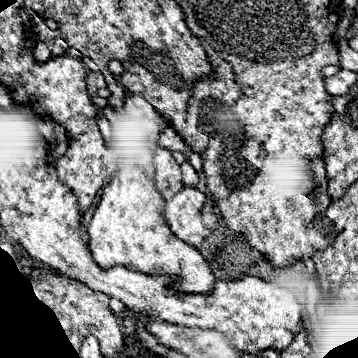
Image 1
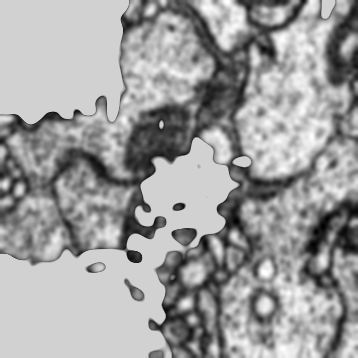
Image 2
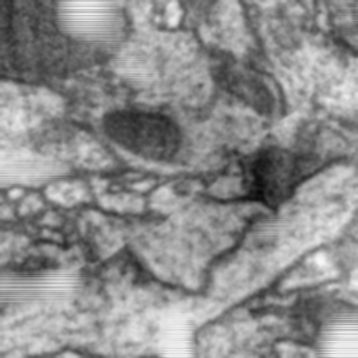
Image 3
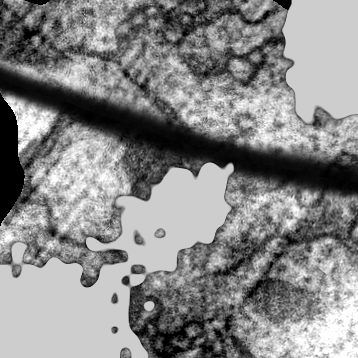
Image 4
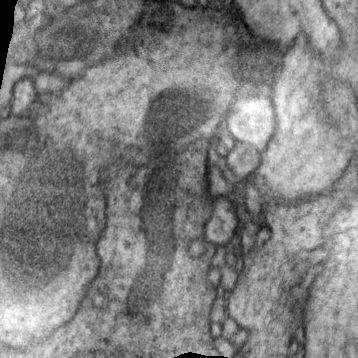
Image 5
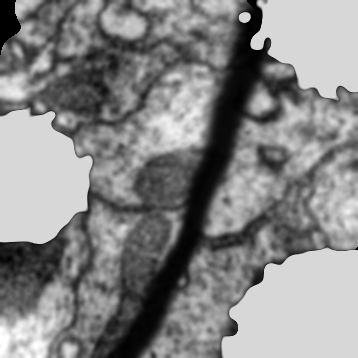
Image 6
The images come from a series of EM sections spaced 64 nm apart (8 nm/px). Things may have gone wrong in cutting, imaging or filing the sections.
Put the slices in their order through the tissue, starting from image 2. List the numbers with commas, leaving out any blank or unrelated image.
2, 4, 6, 5, 1, 3

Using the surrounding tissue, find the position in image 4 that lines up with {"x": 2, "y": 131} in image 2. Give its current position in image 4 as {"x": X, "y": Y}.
{"x": 157, "y": 338}

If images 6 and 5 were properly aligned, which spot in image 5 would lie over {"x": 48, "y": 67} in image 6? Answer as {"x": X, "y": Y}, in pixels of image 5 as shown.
{"x": 46, "y": 18}

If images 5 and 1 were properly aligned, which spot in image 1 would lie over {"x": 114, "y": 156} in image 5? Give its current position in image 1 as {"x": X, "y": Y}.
{"x": 230, "y": 80}

